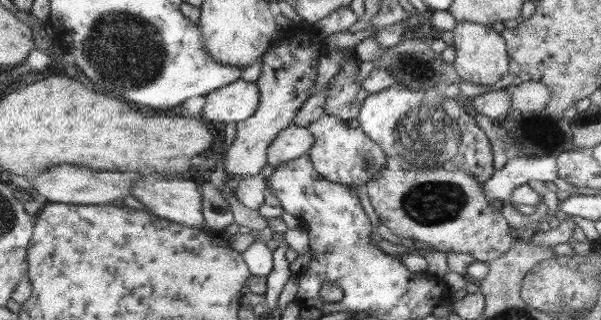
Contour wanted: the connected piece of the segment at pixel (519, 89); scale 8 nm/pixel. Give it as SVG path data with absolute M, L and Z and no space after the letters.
M536 81L520 82L517 85L509 84L503 87L509 95L511 108L521 112L531 112L542 109L548 101L547 87Z

